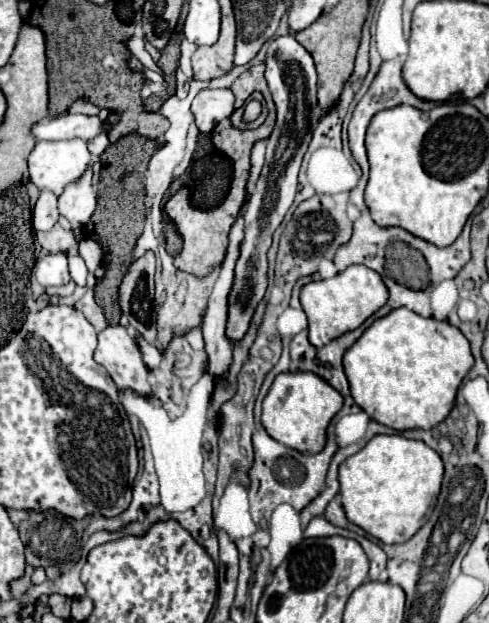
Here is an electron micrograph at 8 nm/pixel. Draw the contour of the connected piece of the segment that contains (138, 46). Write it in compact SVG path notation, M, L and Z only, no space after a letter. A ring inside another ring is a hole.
M141 34L129 38L129 40L127 40L127 46L129 46L129 50L141 60L141 64L143 64L145 68L151 68L151 70L155 70L155 72L163 72L161 66L159 66L159 64L151 58L151 54L147 52L147 48L145 48L145 38L143 38Z

